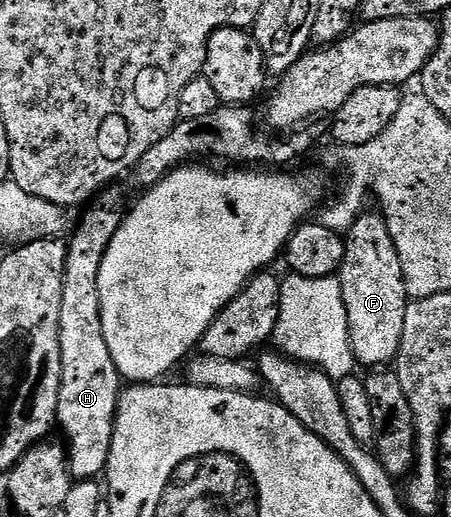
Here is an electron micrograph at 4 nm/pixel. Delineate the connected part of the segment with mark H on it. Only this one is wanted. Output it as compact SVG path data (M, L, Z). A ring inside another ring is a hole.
M120 187L103 190L95 204L88 207L93 209L83 210L84 218L72 241L67 244L62 315L58 319L62 383L58 391L56 416L59 428L64 428L68 468L77 482L99 478L99 473L101 476L107 470L116 426L116 410L122 392L122 378L118 367L114 367L114 359L110 359L110 347L106 347L106 335L102 331L102 307L98 291L102 259L126 216L124 193L116 188Z

